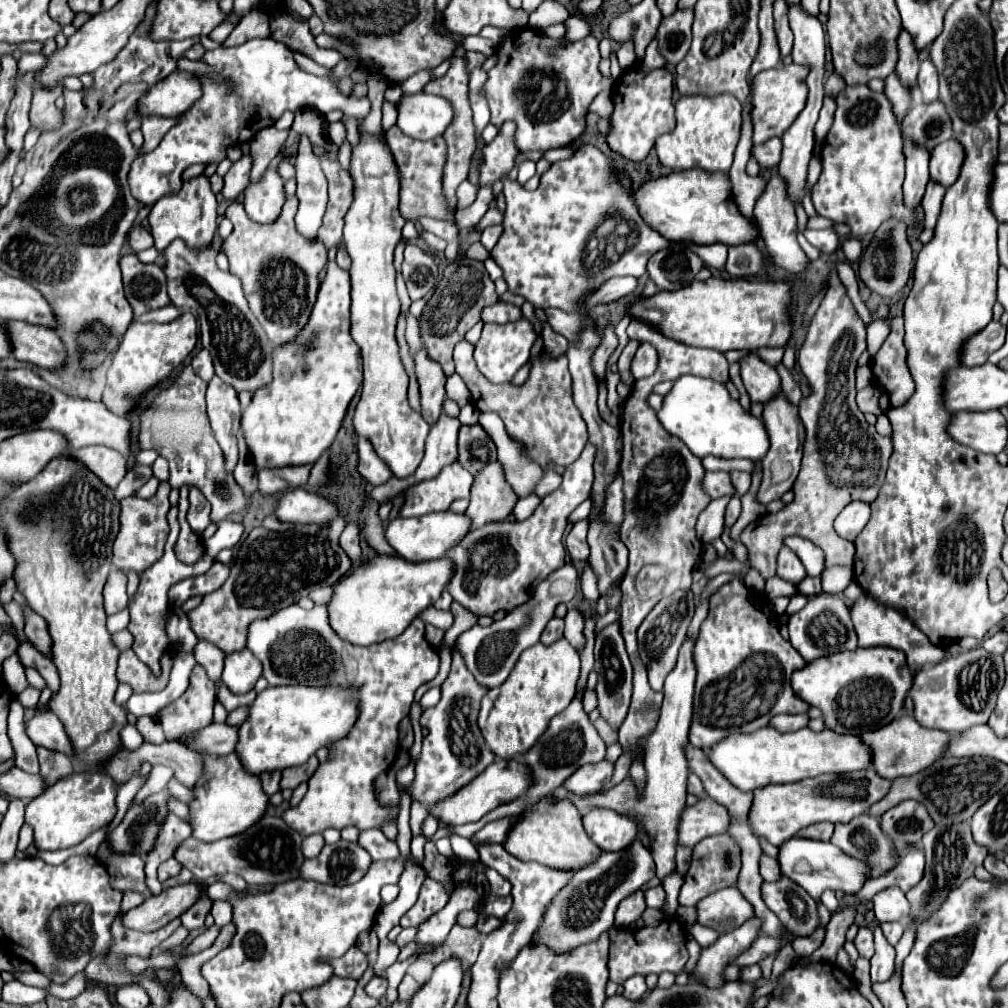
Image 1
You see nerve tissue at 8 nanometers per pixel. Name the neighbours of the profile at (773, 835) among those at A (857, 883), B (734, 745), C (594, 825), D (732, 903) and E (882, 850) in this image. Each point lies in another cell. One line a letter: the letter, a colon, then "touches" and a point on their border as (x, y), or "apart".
A: touches (787, 841)
B: touches (811, 777)
C: apart
D: apart
E: touches (852, 819)

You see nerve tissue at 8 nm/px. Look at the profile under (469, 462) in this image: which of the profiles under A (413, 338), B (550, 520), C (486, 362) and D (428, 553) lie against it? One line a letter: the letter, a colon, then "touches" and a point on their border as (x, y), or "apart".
A: apart
B: apart
C: apart
D: apart

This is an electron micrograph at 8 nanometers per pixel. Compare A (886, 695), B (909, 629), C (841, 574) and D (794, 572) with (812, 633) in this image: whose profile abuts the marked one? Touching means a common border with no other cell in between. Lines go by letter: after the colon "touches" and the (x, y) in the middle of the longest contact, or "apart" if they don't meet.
A: touches (832, 654)
B: touches (854, 626)
C: touches (831, 593)
D: apart

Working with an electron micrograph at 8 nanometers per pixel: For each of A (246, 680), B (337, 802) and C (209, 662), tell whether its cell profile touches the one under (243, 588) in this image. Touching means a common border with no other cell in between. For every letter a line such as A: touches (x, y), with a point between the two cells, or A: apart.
A: touches (236, 650)
B: touches (264, 618)
C: touches (214, 644)

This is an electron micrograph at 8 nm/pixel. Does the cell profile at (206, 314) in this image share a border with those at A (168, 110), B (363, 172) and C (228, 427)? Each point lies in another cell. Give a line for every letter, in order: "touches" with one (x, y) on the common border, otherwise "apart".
A: apart
B: apart
C: touches (226, 382)

